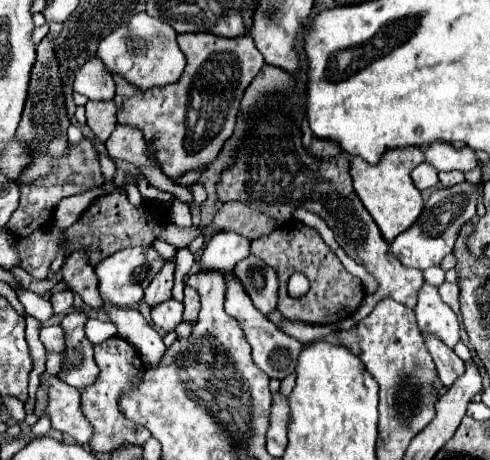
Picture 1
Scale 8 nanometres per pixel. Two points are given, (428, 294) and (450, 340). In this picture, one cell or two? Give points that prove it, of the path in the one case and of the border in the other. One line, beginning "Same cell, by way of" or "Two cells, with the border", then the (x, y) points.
Same cell, by way of (441, 319), (447, 334)

